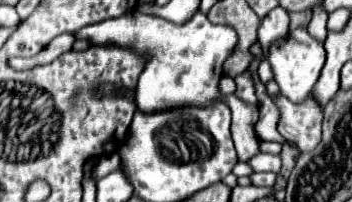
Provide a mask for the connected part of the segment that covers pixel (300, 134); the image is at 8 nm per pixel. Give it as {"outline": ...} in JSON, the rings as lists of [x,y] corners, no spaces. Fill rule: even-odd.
{"outline":[[[309,95],[309,101],[305,105],[293,105],[291,101],[285,101],[283,97],[275,99],[281,119],[279,119],[279,133],[285,141],[291,141],[299,147],[299,151],[309,153],[321,143],[321,119],[323,109],[313,101]]]}

